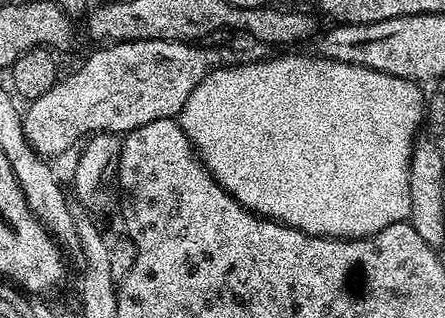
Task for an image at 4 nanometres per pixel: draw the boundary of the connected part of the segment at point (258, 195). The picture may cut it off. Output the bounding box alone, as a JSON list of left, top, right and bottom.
[178,51,426,237]

